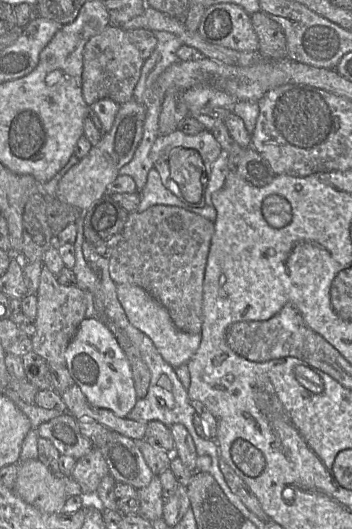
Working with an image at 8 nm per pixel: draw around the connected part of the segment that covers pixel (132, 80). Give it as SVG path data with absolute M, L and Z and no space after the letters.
M109 24L88 40L83 50L82 93L88 106L101 99L111 99L122 105L133 99L133 92L145 60L129 39L128 32Z

